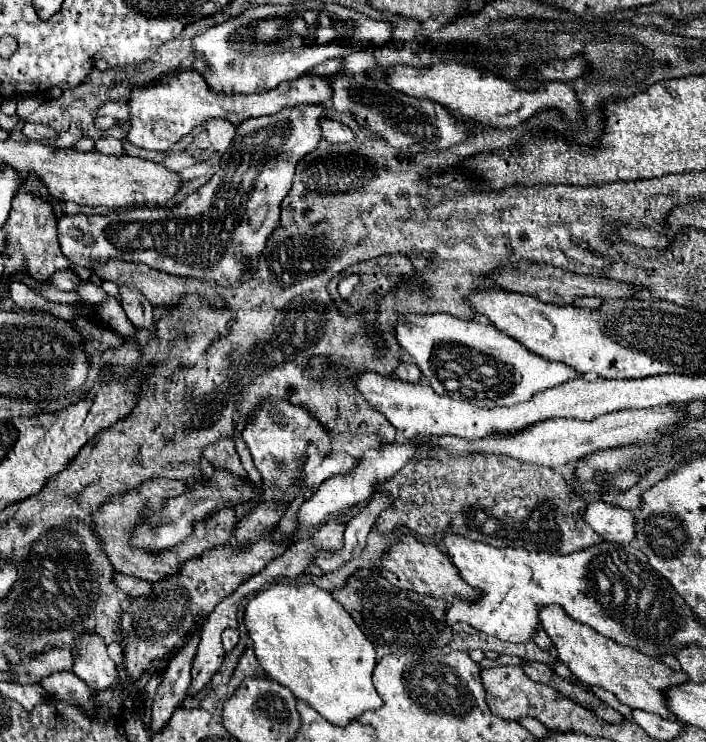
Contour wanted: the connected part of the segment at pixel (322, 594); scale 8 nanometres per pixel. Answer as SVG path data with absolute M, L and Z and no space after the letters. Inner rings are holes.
M271 584L245 610L245 626L265 674L287 686L335 726L347 726L367 710L383 706L371 676L375 648L335 598L315 584Z

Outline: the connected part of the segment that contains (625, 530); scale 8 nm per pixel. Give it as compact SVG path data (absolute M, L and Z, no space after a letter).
M597 500L587 506L585 518L587 524L591 524L591 528L607 542L627 544L635 538L635 514L625 508Z

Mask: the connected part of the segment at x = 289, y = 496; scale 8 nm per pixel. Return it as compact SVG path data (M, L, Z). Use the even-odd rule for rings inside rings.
M265 400L253 422L245 426L243 440L249 446L257 470L263 474L263 484L269 500L285 504L291 504L297 496L307 500L313 494L313 490L305 488L303 462L307 446L315 444L321 454L331 452L331 436L327 428L307 408L295 406L287 400Z

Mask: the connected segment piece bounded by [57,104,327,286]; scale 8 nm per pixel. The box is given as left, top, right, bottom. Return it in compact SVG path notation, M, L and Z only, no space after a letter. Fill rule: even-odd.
M303 104L293 108L283 108L271 116L249 118L241 122L229 148L223 152L219 170L211 180L189 194L181 204L163 208L133 208L109 214L65 214L57 220L59 244L63 256L85 270L93 270L95 264L105 264L111 258L121 258L125 262L141 262L155 270L187 276L197 280L213 280L221 286L239 286L247 272L255 274L257 260L265 250L265 242L271 230L279 226L281 202L289 194L295 166L299 160L317 148L321 140L321 120L325 118L325 108L321 104Z

